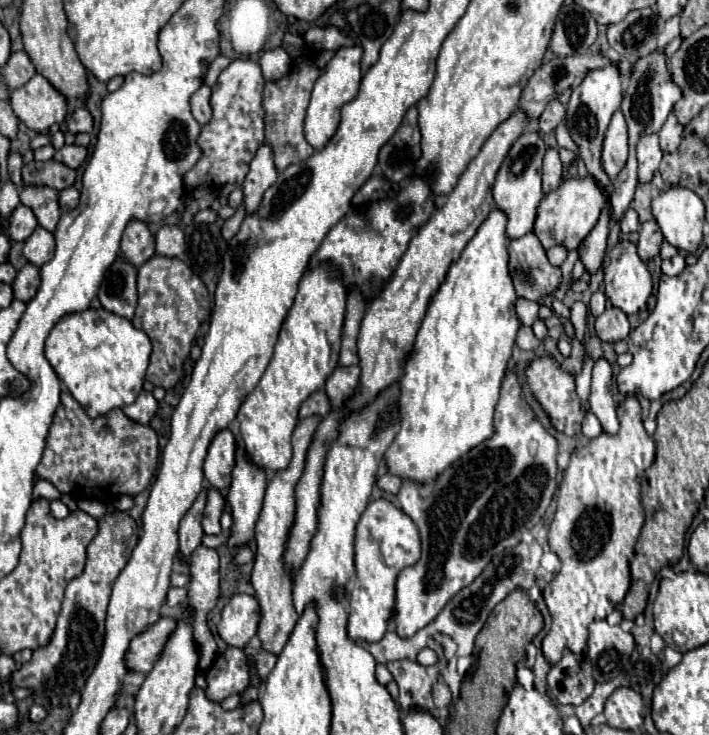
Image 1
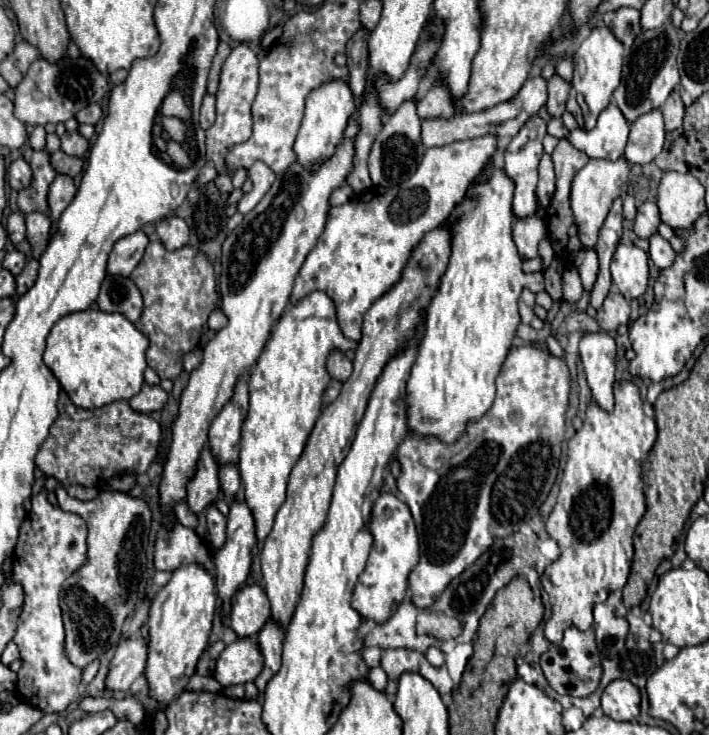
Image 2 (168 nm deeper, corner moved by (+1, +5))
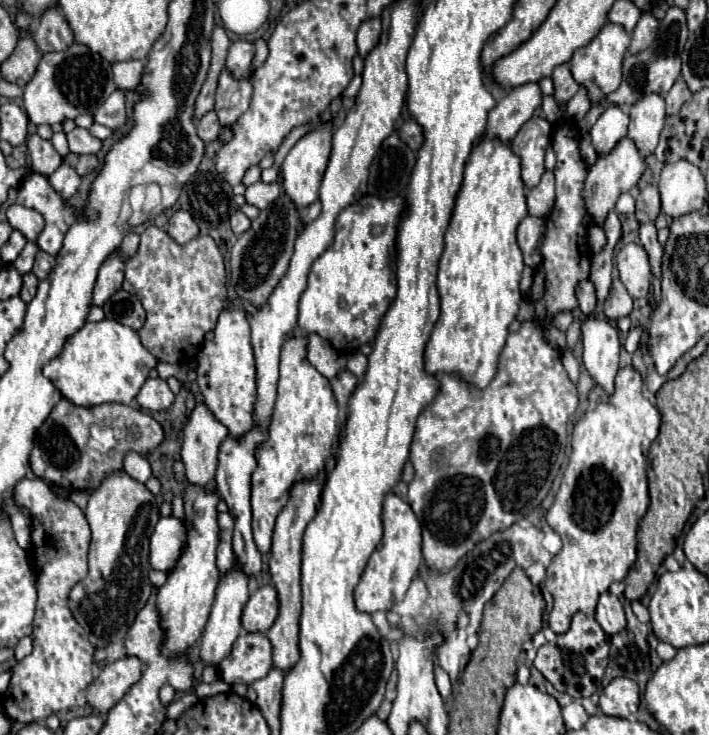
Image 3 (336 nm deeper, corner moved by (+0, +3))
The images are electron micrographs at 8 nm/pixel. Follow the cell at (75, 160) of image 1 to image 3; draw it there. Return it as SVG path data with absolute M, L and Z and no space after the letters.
M74 128L68 134L68 146L74 154L96 154L102 148L102 140L94 138L86 128Z

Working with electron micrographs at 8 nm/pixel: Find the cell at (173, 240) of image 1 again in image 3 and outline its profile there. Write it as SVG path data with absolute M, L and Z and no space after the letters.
M176 210L168 222L166 230L178 244L186 244L198 236L198 224L186 210Z

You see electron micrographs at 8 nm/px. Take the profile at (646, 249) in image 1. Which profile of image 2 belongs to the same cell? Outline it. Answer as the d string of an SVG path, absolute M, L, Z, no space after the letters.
M643 202L637 208L637 216L635 216L635 234L639 238L649 240L653 234L657 234L661 220L659 220L659 210L655 202Z

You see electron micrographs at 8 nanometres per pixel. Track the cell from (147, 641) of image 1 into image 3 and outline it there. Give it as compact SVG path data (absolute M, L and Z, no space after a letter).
M122 658L106 664L98 678L88 686L86 700L94 714L106 714L142 676L142 662L138 658Z

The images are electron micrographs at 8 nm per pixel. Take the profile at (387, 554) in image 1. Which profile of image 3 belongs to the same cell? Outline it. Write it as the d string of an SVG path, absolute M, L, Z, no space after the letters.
M390 492L383 502L382 511L382 542L372 552L364 568L364 574L360 576L360 582L354 588L356 608L368 614L378 610L388 610L394 604L398 604L404 598L412 578L418 574L422 564L422 530L410 504Z

